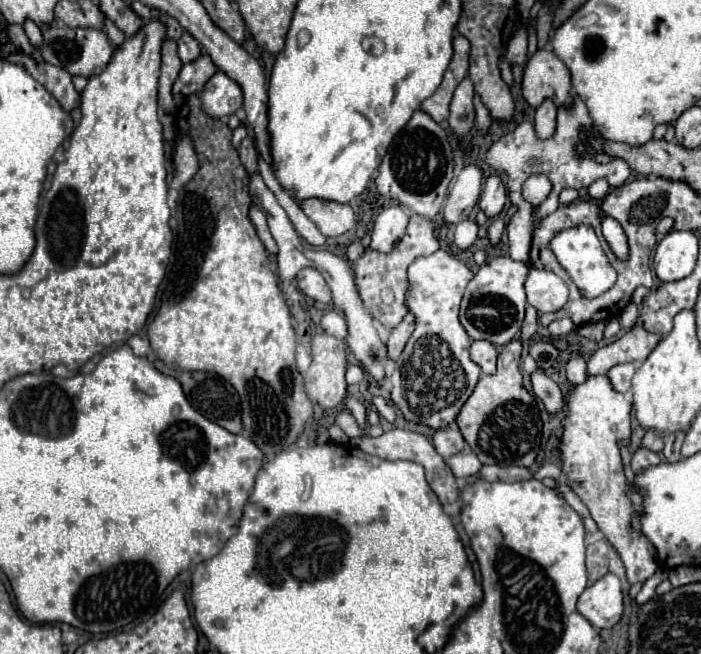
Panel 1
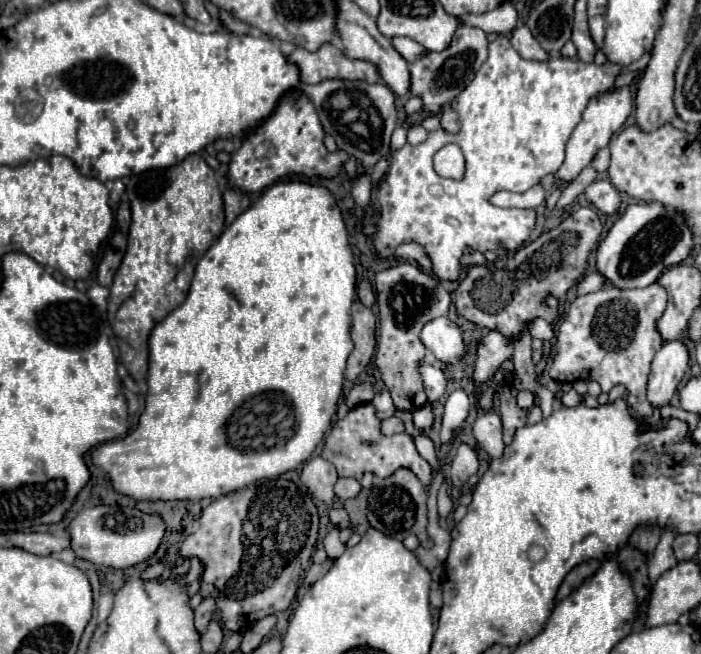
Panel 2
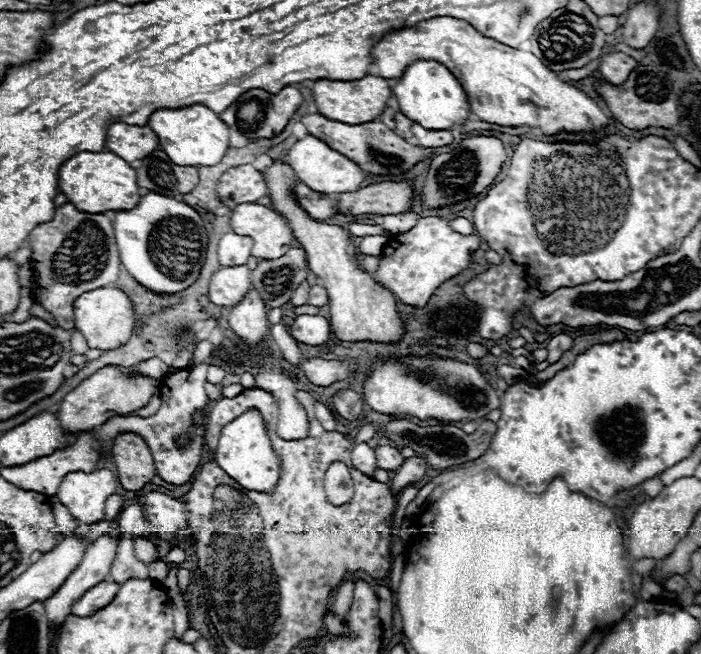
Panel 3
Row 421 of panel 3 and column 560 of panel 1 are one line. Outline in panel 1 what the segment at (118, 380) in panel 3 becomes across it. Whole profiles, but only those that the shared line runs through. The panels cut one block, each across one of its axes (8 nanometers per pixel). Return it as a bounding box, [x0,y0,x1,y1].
[522,50,574,108]

